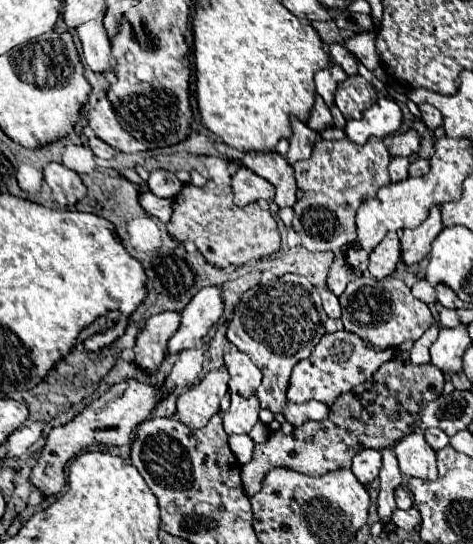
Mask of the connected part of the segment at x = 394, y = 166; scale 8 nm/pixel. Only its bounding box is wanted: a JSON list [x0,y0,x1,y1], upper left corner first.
[389,156,409,182]

